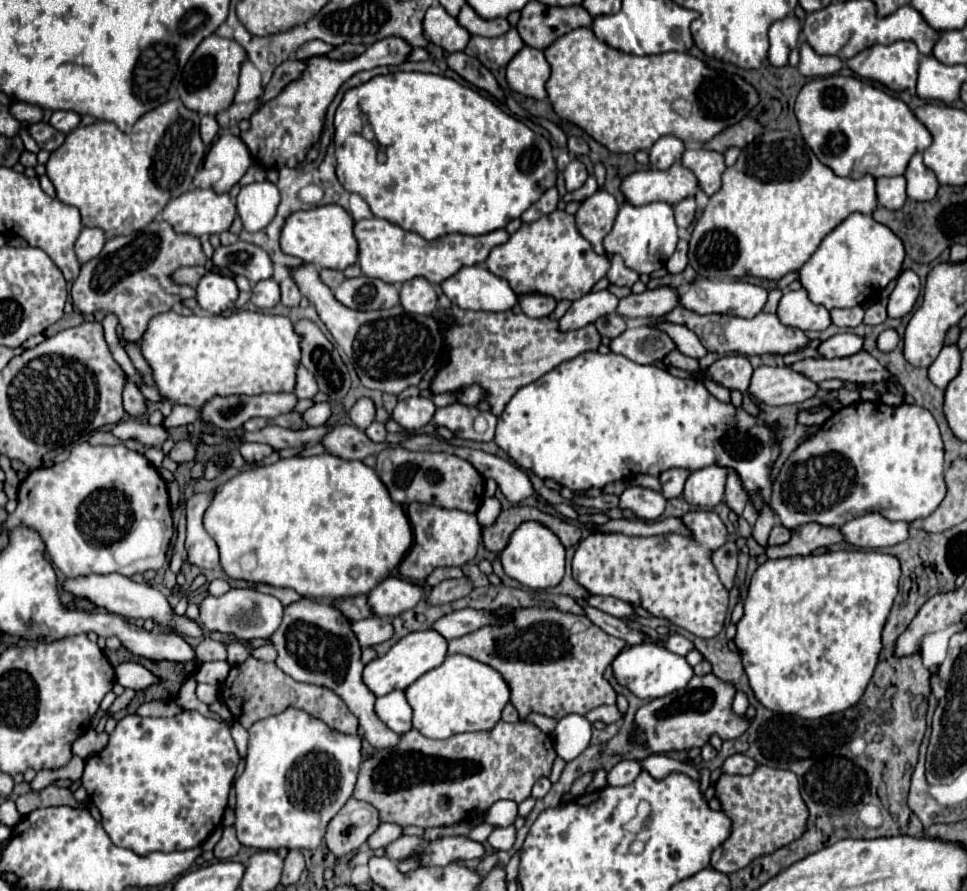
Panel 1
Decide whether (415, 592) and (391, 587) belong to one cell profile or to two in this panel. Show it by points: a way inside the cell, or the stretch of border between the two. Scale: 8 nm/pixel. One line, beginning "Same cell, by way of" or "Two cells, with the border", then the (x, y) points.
Same cell, by way of (408, 590)

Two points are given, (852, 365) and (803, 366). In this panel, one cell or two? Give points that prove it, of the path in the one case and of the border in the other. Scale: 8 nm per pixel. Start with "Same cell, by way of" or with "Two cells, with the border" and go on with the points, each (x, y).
Same cell, by way of (829, 366)

